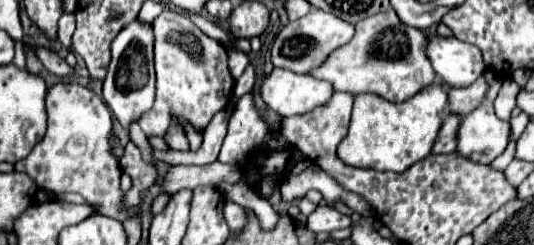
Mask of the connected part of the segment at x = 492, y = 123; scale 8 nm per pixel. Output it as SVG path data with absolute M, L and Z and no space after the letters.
M485 70L485 80L489 82L489 98L473 112L469 112L467 116L463 116L463 122L459 126L457 132L457 152L463 154L465 158L471 158L473 162L493 162L509 144L509 136L511 136L511 124L507 120L497 118L495 110L493 110L493 98L501 86L501 78L499 74L495 74L493 70Z

